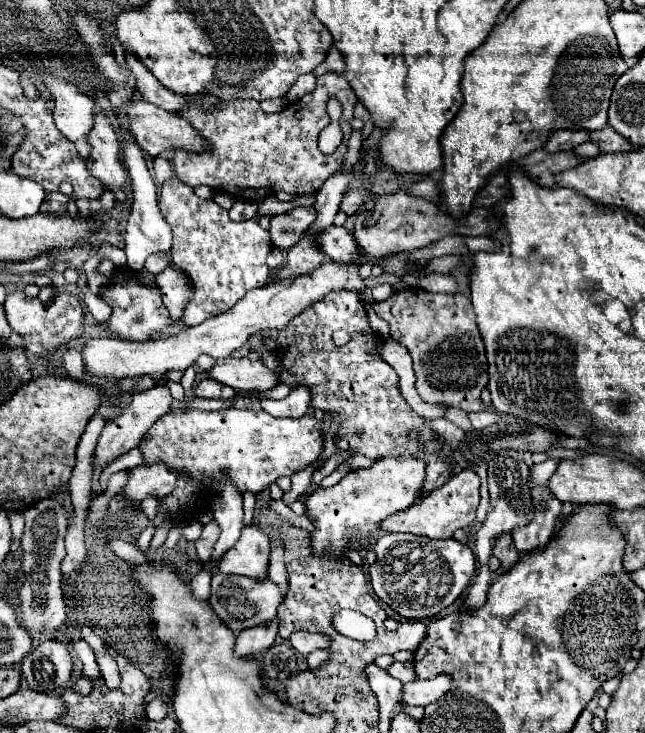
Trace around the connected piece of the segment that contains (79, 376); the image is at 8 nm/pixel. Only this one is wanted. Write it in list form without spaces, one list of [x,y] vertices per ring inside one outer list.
[[[66,349],[64,351],[64,365],[66,365],[66,369],[68,369],[72,379],[84,381],[84,363],[82,363],[80,353],[76,353],[72,349]]]

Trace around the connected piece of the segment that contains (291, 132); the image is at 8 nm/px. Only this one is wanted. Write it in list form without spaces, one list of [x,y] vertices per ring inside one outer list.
[[[324,73],[322,77],[318,77],[316,89],[312,93],[304,95],[300,101],[288,105],[280,113],[264,113],[260,109],[260,103],[252,99],[224,101],[220,111],[190,109],[180,113],[192,123],[192,127],[200,131],[200,135],[210,143],[212,149],[200,155],[176,151],[176,177],[190,187],[208,185],[246,201],[260,201],[262,189],[268,189],[270,193],[286,191],[292,195],[316,193],[324,185],[324,181],[340,169],[346,153],[346,143],[342,143],[332,155],[324,155],[316,143],[318,133],[330,123],[330,117],[326,113],[326,103],[330,97],[336,97],[342,103],[342,139],[350,139],[350,121],[354,117],[352,113],[356,97],[348,81],[344,81],[344,77],[336,73]]]

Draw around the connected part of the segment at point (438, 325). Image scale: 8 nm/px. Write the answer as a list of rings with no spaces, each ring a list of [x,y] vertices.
[[[420,287],[394,291],[386,301],[374,303],[374,311],[390,327],[388,335],[410,351],[416,391],[426,403],[482,411],[480,391],[488,383],[484,343],[474,321],[474,309],[466,295],[440,295]]]

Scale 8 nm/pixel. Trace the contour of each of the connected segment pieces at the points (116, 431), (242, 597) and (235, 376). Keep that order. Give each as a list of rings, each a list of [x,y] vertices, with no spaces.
[[[166,383],[162,385],[156,385],[154,389],[150,391],[144,391],[144,393],[136,393],[132,397],[132,403],[124,409],[124,413],[120,417],[116,417],[112,423],[108,423],[98,439],[98,445],[96,445],[96,457],[94,457],[94,463],[98,465],[106,465],[106,463],[112,463],[114,459],[118,459],[120,455],[128,453],[130,449],[134,449],[140,439],[148,433],[148,429],[164,415],[170,411],[170,405],[172,405],[172,395],[170,395],[170,389]]]
[[[224,573],[212,575],[210,605],[218,613],[218,617],[236,633],[242,629],[248,629],[248,627],[262,625],[264,621],[272,619],[276,615],[276,609],[282,603],[282,599],[284,599],[284,593],[270,579],[266,579],[264,583],[256,583],[256,581],[244,579],[240,575],[224,575]]]
[[[236,357],[216,361],[208,377],[224,385],[230,385],[236,391],[256,391],[256,393],[266,393],[268,389],[274,389],[280,383],[280,379],[276,379],[276,371],[266,367],[262,361],[254,363],[250,359],[236,359]]]

